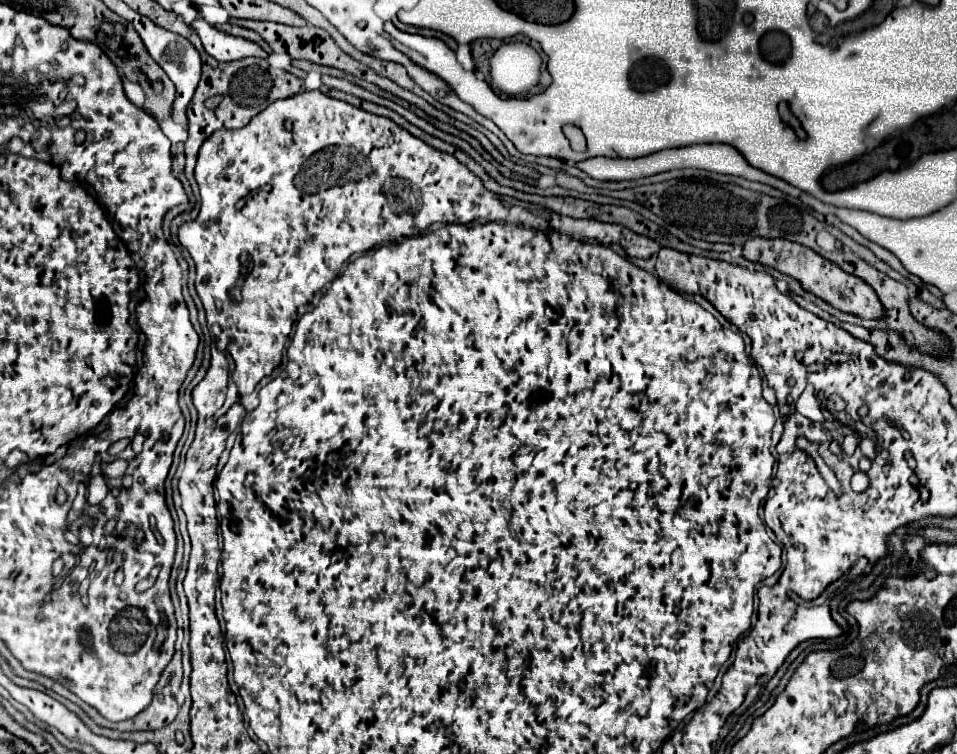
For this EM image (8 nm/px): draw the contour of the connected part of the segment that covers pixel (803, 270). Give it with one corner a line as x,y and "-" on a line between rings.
752,238
744,244
744,258
752,260
752,262
760,262
764,266
776,268
782,274
792,276
794,280
798,280
802,284
804,290
812,292
814,296
822,298
824,302
828,302
830,306
854,314
854,316
862,316
862,318
870,318
870,320
878,320
882,318
882,302
878,300
878,296
874,296
872,288
864,282
858,280
846,272
842,272
842,268
838,268
834,262
822,258
820,254
816,254
814,250
786,240
786,238

